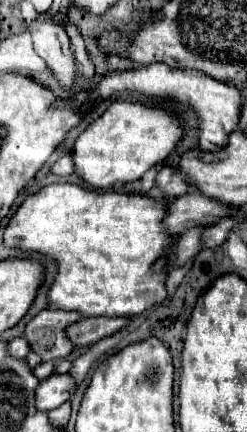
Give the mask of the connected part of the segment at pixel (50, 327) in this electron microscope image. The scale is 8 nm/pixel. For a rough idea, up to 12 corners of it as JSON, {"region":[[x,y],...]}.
{"region":[[42,310],[24,338],[42,360],[74,350],[64,330],[82,316]]}

